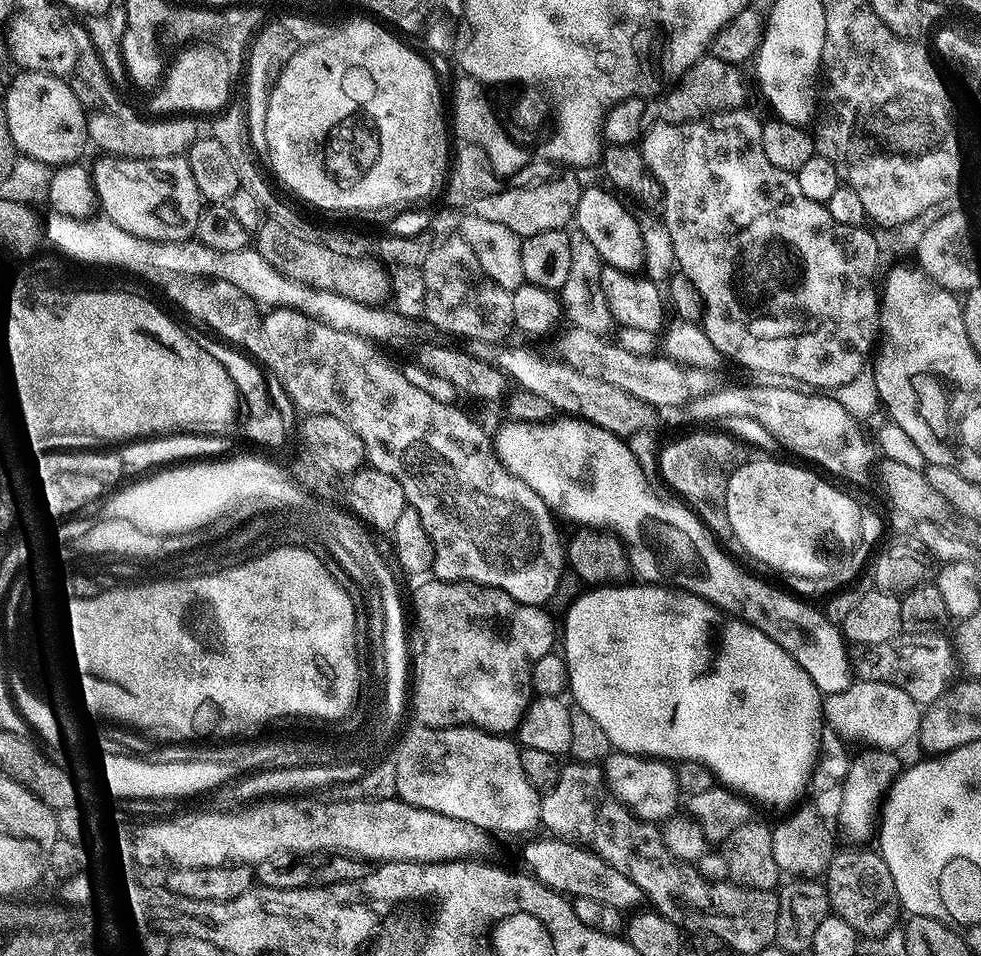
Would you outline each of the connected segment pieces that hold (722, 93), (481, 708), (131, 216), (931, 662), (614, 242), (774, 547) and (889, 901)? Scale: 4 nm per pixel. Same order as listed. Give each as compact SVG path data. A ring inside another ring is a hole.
M706 54L698 63L690 66L690 70L686 70L667 91L647 101L643 123L648 126L689 124L691 120L700 120L714 112L729 112L745 107L744 99L748 96L748 88L744 85L744 76L740 72L743 71L737 65Z
M428 578L416 588L416 593L412 596L412 608L416 611L416 624L420 627L420 632L424 635L424 645L420 648L420 657L414 660L414 675L410 680L410 708L416 711L416 716L421 725L425 728L478 728L481 732L493 734L512 734L519 729L524 711L528 709L528 704L533 700L534 693L531 684L531 672L534 664L543 655L553 651L554 643L558 640L558 624L551 620L544 613L545 609L539 604L523 604L510 594L506 594L497 588L491 588L485 584L471 584L466 580L440 580Z
M104 154L99 158L90 168L92 180L103 211L114 223L138 238L162 242L190 240L197 235L206 201L194 180L187 155L124 160Z
M927 632L926 634L898 634L893 640L878 642L878 646L870 646L861 651L861 656L854 660L854 672L861 681L884 682L892 686L900 687L916 701L920 706L927 706L934 698L943 694L944 689L949 687L948 675L954 669L954 653L947 639L942 640L938 634Z
M592 186L581 191L574 217L575 227L581 232L587 244L596 248L607 267L637 273L643 269L644 264L643 227L618 200L620 198L609 189L606 190Z
M749 459L748 463L734 470L722 501L735 543L744 547L746 555L753 556L758 563L765 564L776 572L781 572L781 577L784 578L818 578L826 575L837 557L859 541L862 527L860 508L856 505L855 498L847 496L842 489L835 488L831 479L823 480L824 476L819 471L808 466L802 467L806 468L799 468L796 464L783 464L780 460Z
M848 846L845 852L837 851L828 863L828 870L822 877L825 890L828 891L828 906L831 915L837 916L851 926L861 937L884 938L896 924L896 915L901 915L900 900L896 897L894 882L890 878L890 870L886 870L886 862L879 851L868 846Z

